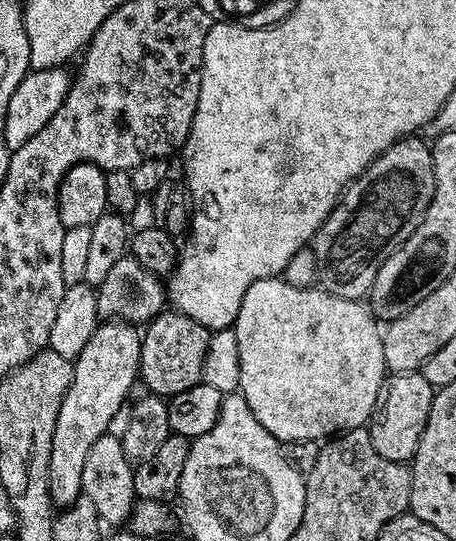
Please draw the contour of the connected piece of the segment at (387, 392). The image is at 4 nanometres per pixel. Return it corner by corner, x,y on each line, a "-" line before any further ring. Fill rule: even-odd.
418,371
386,373
367,423
371,444
375,444
375,452
379,452
379,456
386,460
412,463
423,436
423,428
427,428
427,416
431,412
434,393
435,387
427,384
427,380

